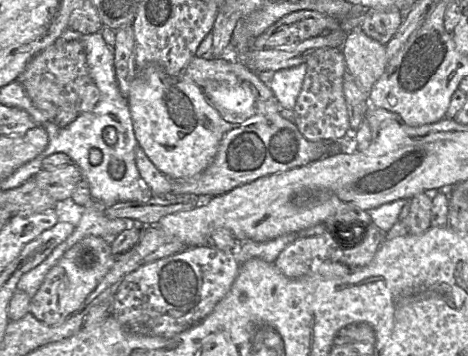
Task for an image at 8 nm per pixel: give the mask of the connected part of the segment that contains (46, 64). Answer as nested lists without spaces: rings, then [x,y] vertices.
[[[57,39],[54,44],[36,54],[28,62],[17,80],[24,87],[34,106],[47,114],[48,120],[54,120],[63,106],[73,106],[78,114],[91,112],[100,100],[100,91],[89,75],[85,48],[79,41],[59,43]]]

